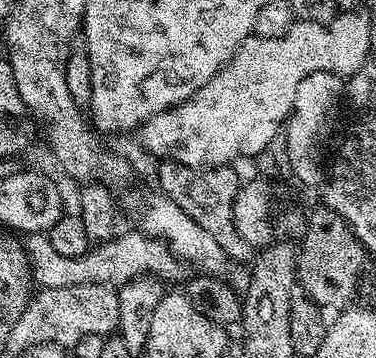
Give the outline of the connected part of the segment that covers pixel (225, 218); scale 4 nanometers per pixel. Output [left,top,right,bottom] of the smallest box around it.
[156,160,250,263]

